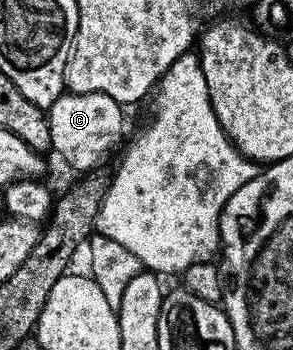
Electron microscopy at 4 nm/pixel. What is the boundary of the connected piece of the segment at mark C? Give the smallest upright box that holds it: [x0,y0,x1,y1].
[46,92,123,172]

